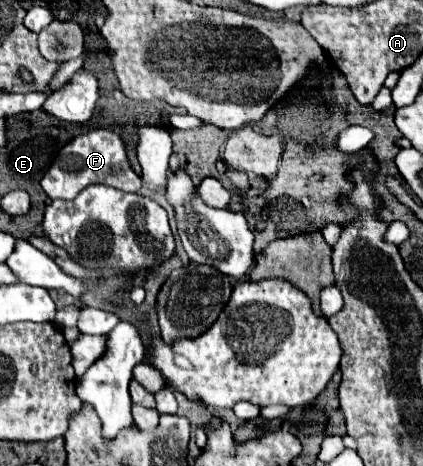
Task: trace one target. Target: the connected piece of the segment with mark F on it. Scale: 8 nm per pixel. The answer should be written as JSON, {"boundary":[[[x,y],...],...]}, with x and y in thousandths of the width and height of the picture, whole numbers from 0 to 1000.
{"boundary":[[[213,279],[189,292],[180,292],[170,305],[161,305],[132,335],[128,352],[99,382],[99,403],[113,425],[147,425],[147,429],[175,429],[203,399],[213,395],[251,395],[270,399],[288,412],[326,412],[331,408],[331,382],[307,361],[307,348],[298,339],[293,305],[288,296],[265,279]]]}

